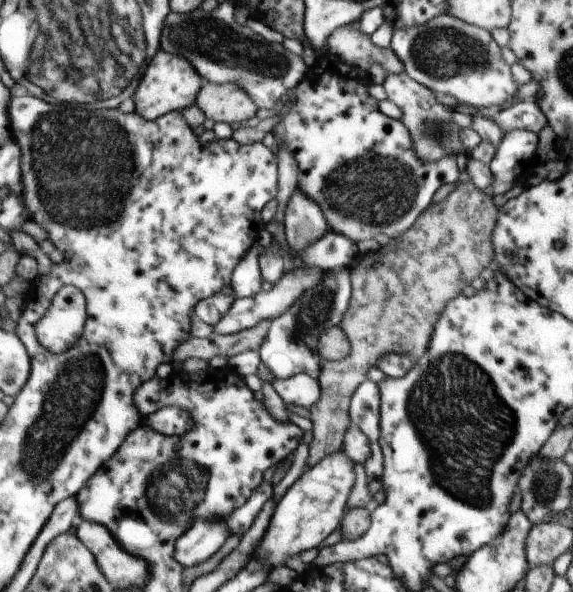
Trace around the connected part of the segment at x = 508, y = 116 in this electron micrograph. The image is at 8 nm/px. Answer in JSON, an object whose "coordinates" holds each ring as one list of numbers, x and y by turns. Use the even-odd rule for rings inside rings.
{"coordinates":[[531,97,501,109,493,121,504,133,512,129,530,129,537,133,548,125,543,112]]}

